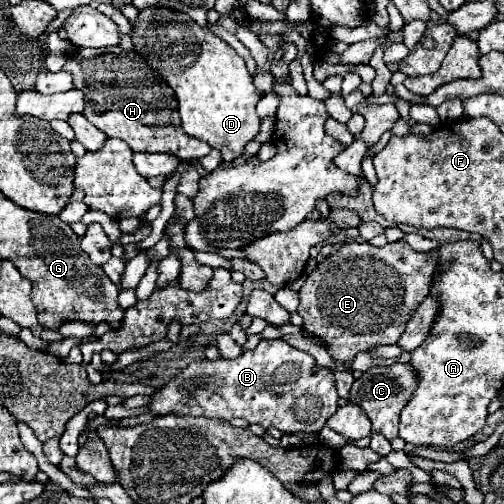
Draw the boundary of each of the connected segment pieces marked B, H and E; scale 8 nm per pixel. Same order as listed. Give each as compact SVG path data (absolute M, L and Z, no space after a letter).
M260 341L254 351L244 351L240 357L230 361L194 361L190 363L178 377L174 377L168 385L152 395L150 411L156 415L192 415L192 417L210 417L230 421L234 417L246 419L248 423L256 423L264 429L276 427L282 433L300 433L312 431L318 433L326 419L334 415L338 409L338 393L334 387L332 371L320 367L312 355L290 347L286 341Z
M122 47L80 49L64 71L72 73L74 87L84 93L84 117L102 129L106 137L126 141L132 151L170 153L178 159L200 159L212 151L206 141L182 131L172 87L136 51L124 51Z
M404 241L388 243L384 247L374 247L370 243L346 243L334 255L326 257L326 261L320 263L306 277L306 283L298 291L298 315L304 319L302 327L324 343L336 363L350 367L358 351L368 351L378 345L394 345L400 339L406 329L408 317L412 317L418 305L428 297L434 269L436 257L428 257L428 253L414 251Z

